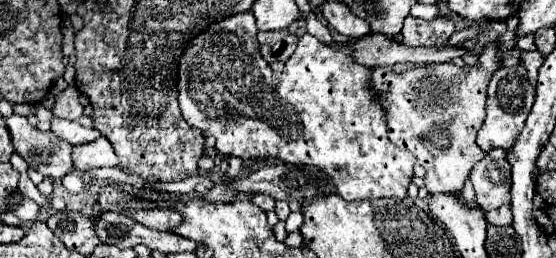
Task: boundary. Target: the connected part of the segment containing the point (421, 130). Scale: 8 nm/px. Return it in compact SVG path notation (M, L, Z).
M492 42L484 46L480 54L480 66L456 66L456 64L412 64L412 62L400 62L394 66L376 66L372 68L372 76L368 80L368 86L378 96L380 106L384 108L386 126L390 132L390 140L396 146L406 146L416 158L418 164L426 170L426 188L428 192L450 192L450 190L462 190L464 180L470 176L472 166L486 156L486 152L476 144L476 134L486 118L486 86L492 78L492 74L498 68L498 58L502 52L498 50L498 44Z

